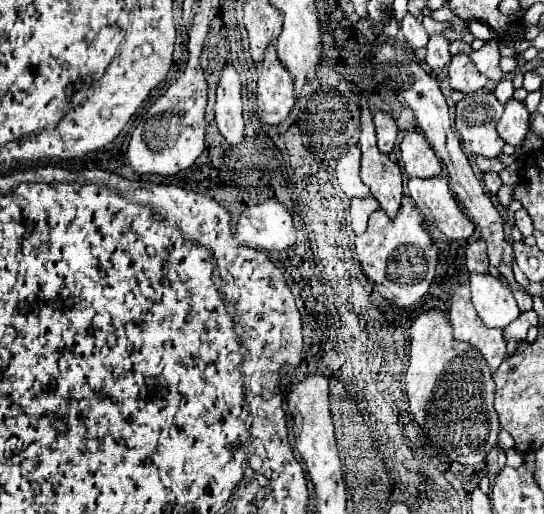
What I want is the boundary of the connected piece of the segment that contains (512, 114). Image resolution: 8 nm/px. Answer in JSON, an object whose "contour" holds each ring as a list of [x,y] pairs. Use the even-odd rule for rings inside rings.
{"contour":[[[510,98],[506,102],[506,110],[504,116],[498,122],[498,134],[500,138],[504,138],[504,142],[512,144],[512,146],[520,146],[526,132],[528,132],[528,108],[524,102]]]}

